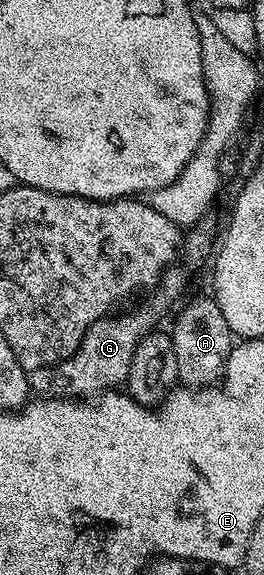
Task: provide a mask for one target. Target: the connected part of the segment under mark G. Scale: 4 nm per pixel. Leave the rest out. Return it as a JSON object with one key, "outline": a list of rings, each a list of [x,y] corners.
{"outline":[[[167,268],[158,279],[158,285],[153,287],[150,299],[146,302],[146,310],[134,310],[131,314],[122,314],[119,318],[115,316],[107,316],[101,318],[96,324],[92,324],[88,328],[88,332],[84,336],[84,340],[80,344],[80,348],[71,358],[65,358],[63,362],[58,363],[53,368],[45,370],[29,371],[31,391],[38,396],[49,396],[53,399],[64,398],[67,400],[90,400],[95,396],[101,396],[107,392],[113,391],[115,388],[121,387],[128,376],[128,368],[132,368],[132,352],[136,352],[138,341],[147,332],[155,329],[159,325],[158,322],[162,318],[162,313],[177,300],[182,290],[186,286],[186,274],[182,270],[174,270],[175,268]]]}

